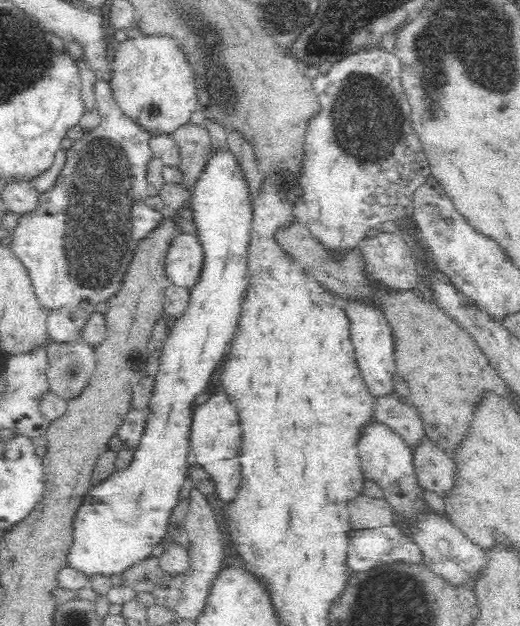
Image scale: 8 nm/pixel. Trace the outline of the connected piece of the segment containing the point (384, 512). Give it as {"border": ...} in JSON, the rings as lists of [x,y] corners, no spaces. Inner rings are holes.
{"border":[[[359,495],[348,504],[353,531],[373,530],[396,525],[396,518],[383,498]]]}

